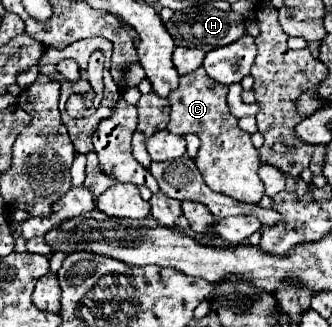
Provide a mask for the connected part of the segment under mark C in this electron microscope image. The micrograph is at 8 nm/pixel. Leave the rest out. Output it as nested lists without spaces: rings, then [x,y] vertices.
[[[197,68],[195,72],[181,76],[179,88],[169,96],[171,112],[169,131],[173,134],[193,132],[201,138],[201,148],[197,152],[197,168],[203,174],[205,184],[221,194],[227,194],[239,202],[259,204],[265,194],[263,182],[257,176],[259,156],[251,144],[251,134],[243,132],[237,126],[237,118],[231,116],[227,108],[227,86],[215,82],[207,76],[205,68]]]

